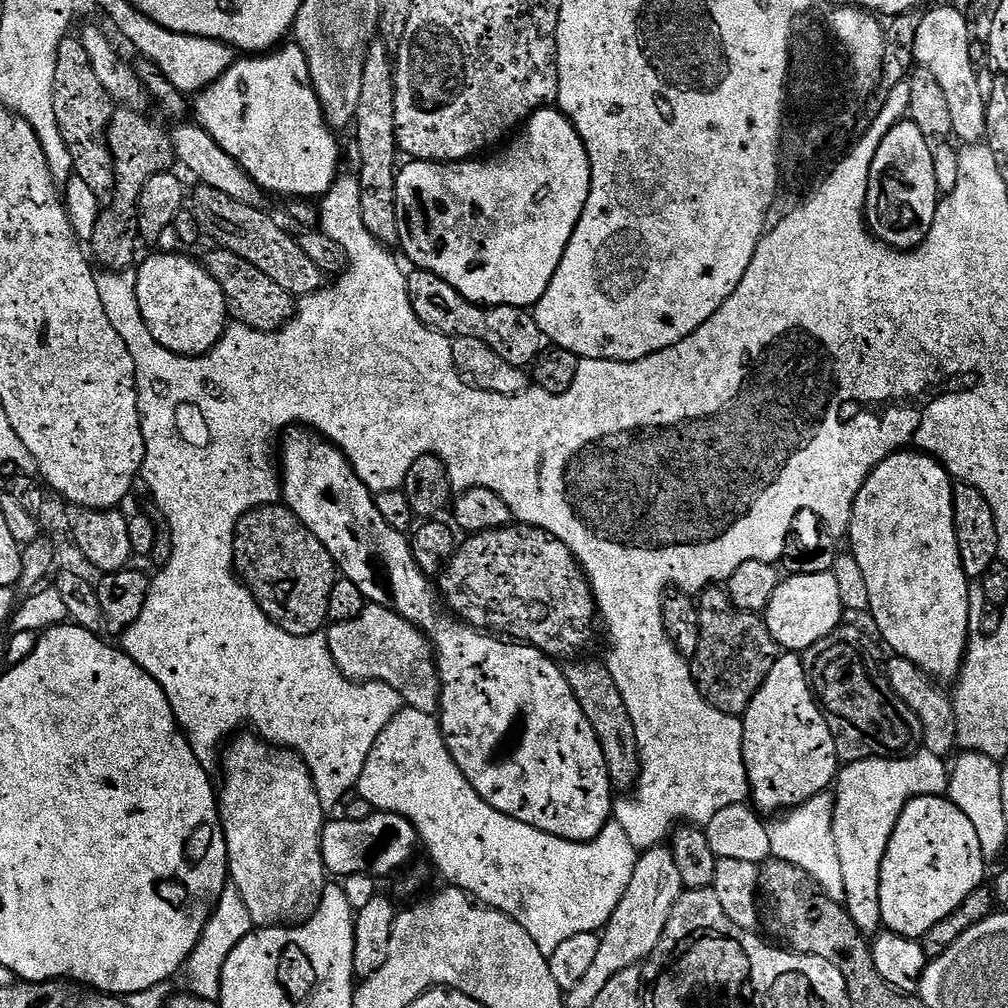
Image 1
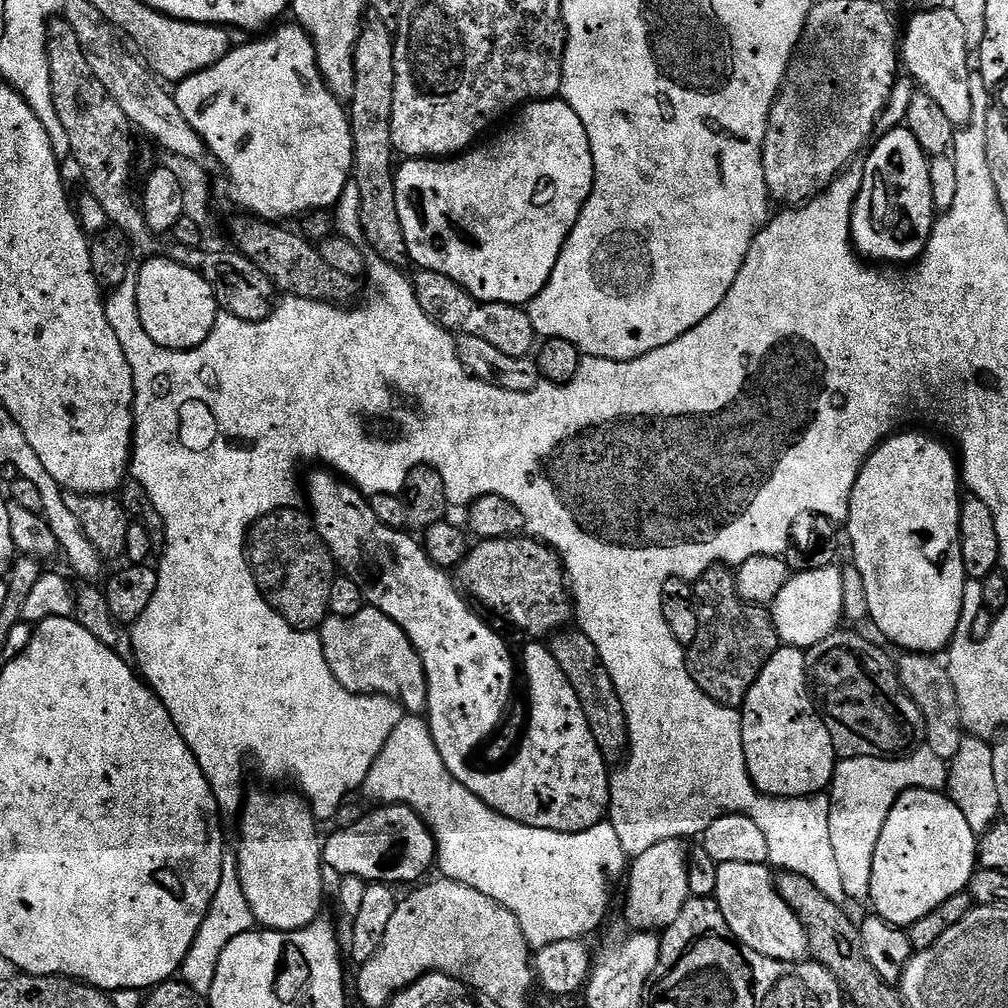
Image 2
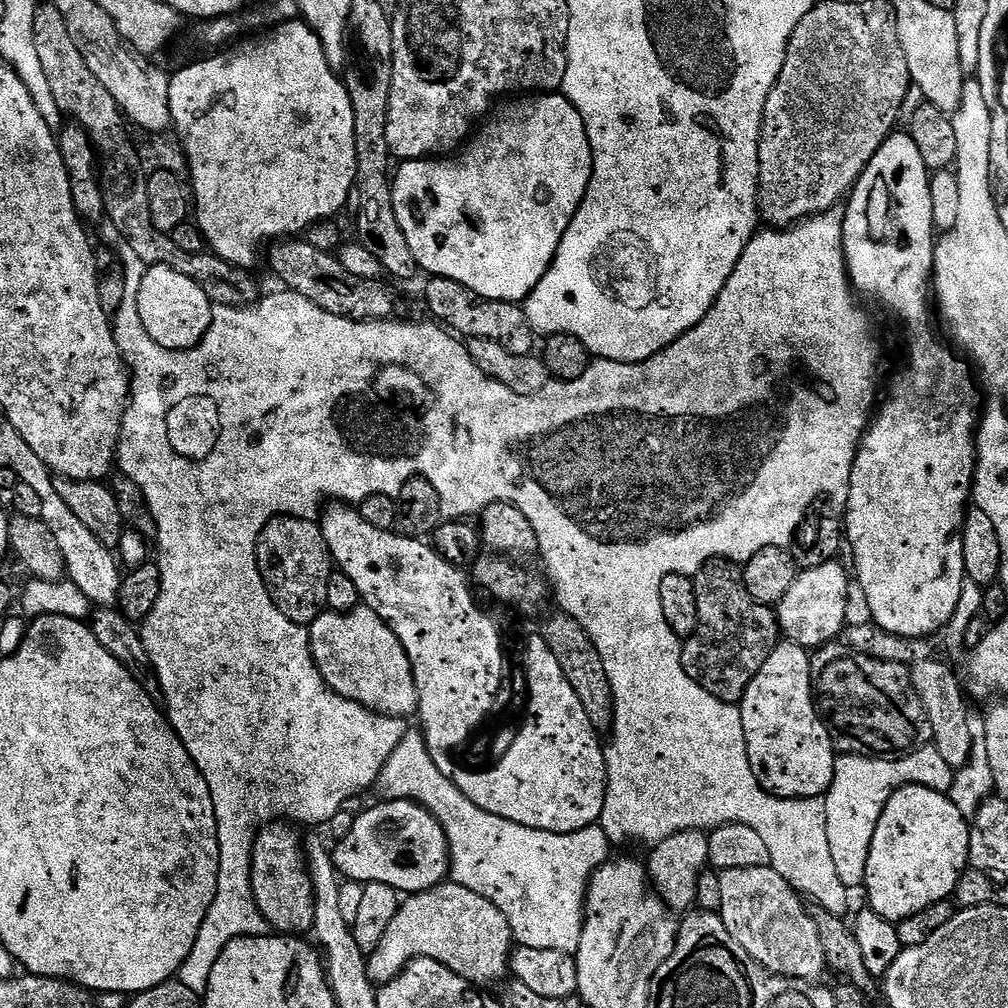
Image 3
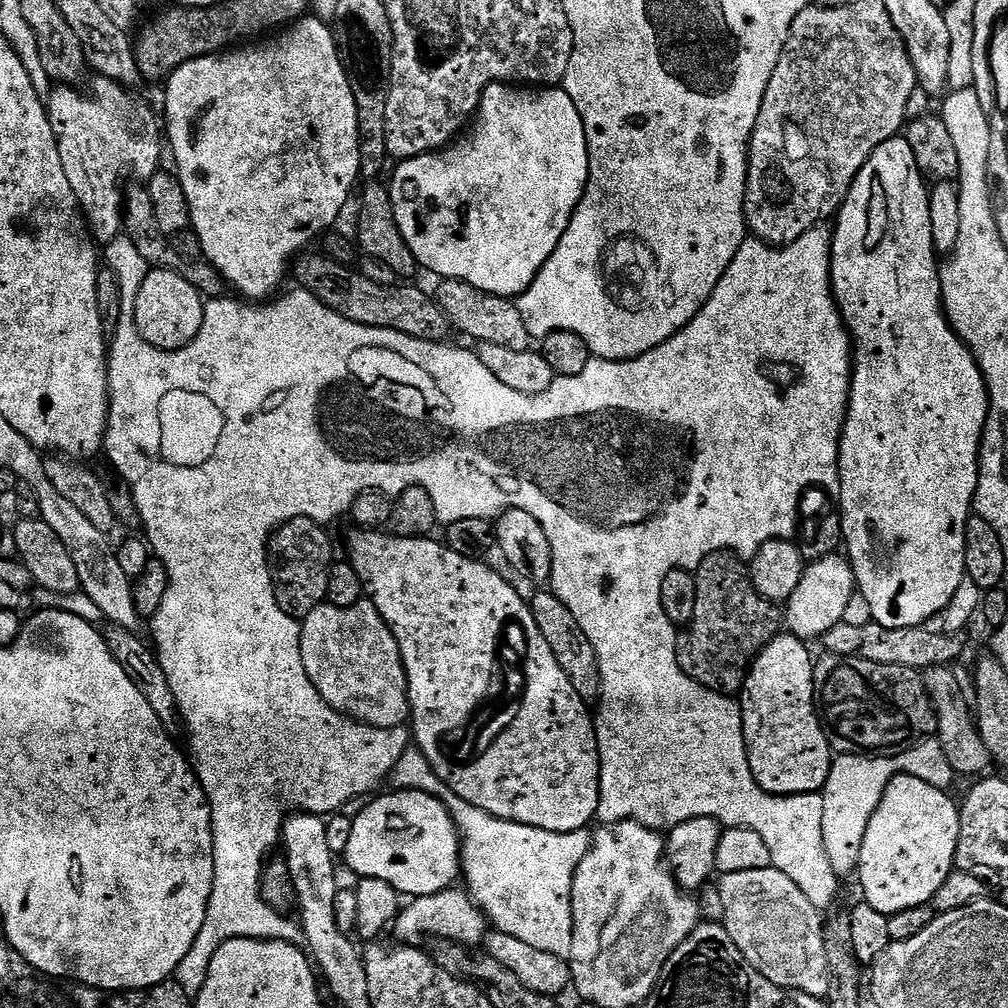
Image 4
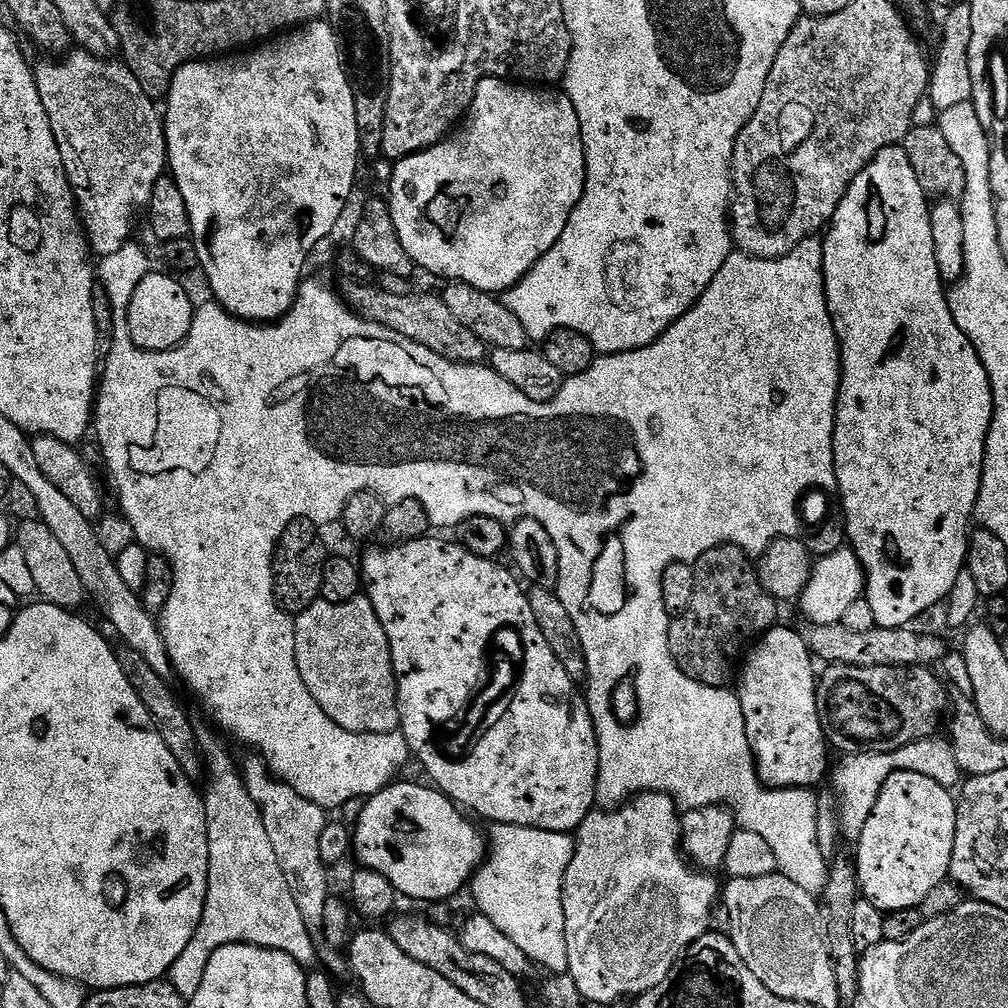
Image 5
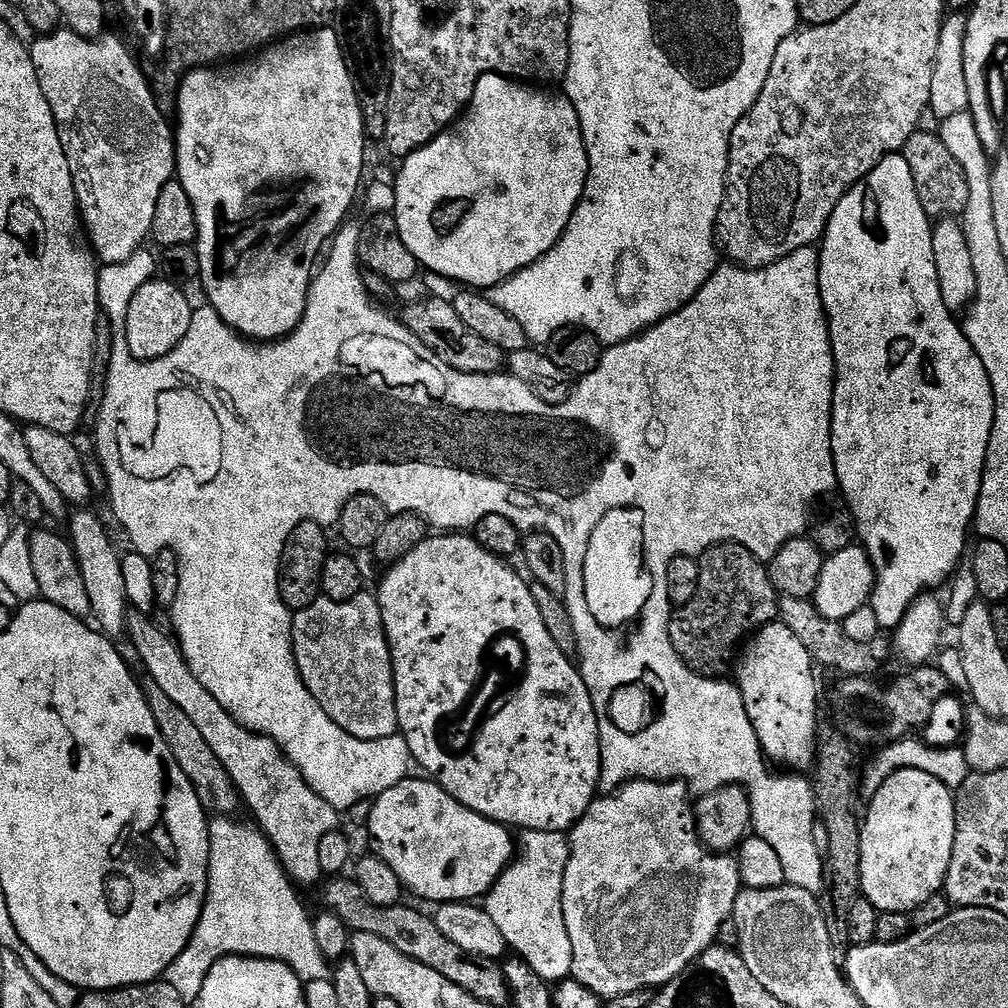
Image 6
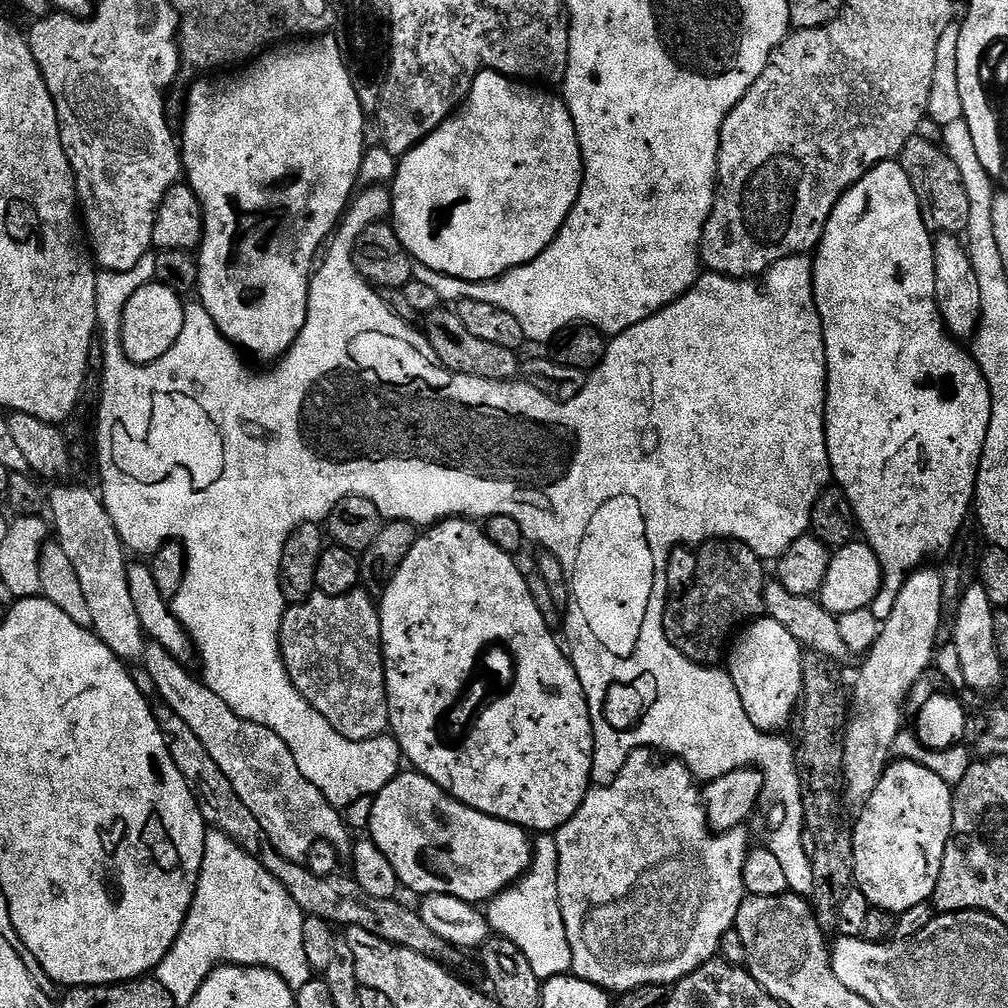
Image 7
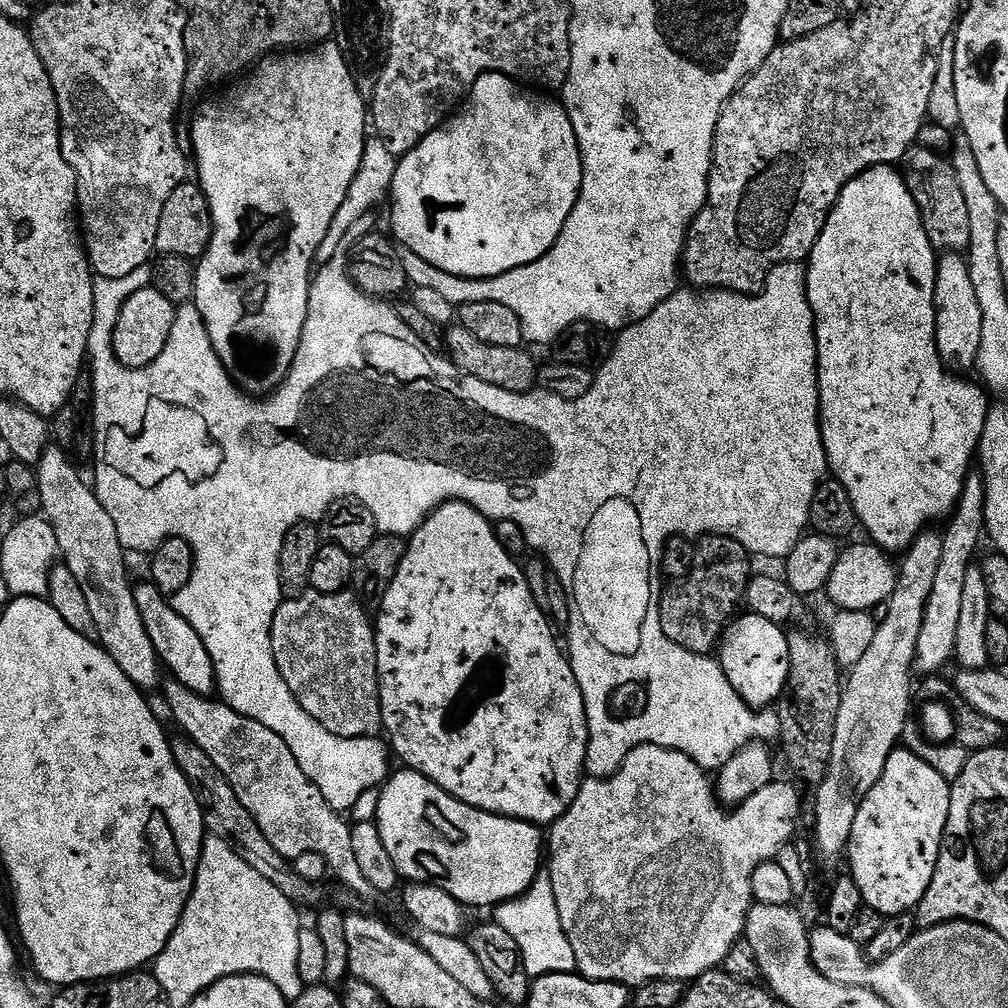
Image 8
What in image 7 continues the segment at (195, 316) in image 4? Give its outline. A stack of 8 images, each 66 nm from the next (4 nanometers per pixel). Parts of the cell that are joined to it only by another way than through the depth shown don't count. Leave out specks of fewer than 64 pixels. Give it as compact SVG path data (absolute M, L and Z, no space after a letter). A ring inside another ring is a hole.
M150 283L142 286L126 302L126 310L122 314L122 326L120 327L120 341L126 358L132 364L152 364L174 342L178 342L178 334L182 334L184 325L184 309L186 307L181 293L170 290L170 286L162 286L158 283Z

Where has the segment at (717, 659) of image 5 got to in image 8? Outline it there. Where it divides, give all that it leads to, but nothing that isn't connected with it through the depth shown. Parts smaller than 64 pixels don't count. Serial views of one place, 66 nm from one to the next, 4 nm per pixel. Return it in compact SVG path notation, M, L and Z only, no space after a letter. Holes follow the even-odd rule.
M701 536L695 550L688 577L675 586L668 586L672 588L665 587L661 591L662 634L695 656L712 656L724 639L729 624L741 615L745 607L748 584L754 575L754 560L742 542L729 536Z

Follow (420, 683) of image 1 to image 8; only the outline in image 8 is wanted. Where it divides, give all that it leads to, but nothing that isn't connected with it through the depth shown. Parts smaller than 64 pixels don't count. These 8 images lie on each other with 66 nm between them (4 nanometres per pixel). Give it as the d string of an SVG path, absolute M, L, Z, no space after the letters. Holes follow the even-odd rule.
M309 590L293 600L285 599L274 614L274 622L272 623L274 662L286 682L286 686L290 686L294 698L298 698L302 710L306 710L306 714L310 714L310 718L322 722L322 726L326 726L326 730L330 730L330 734L341 736L342 738L350 738L351 740L359 736L376 736L382 728L380 718L380 679L378 678L378 658L376 657L376 629L370 616L368 620L367 611L369 612L369 609L365 607L355 591L345 590L323 596L321 592Z

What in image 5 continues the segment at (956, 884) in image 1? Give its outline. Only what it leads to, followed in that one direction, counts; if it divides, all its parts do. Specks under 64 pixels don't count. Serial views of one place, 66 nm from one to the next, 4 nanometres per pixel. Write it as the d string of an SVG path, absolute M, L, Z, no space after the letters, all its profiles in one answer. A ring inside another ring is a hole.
M895 772L886 778L870 818L855 845L856 877L860 880L863 899L874 902L880 911L887 914L919 908L920 903L932 892L937 891L949 879L954 850L954 830L956 829L957 797L949 789L938 786L934 778L913 772Z

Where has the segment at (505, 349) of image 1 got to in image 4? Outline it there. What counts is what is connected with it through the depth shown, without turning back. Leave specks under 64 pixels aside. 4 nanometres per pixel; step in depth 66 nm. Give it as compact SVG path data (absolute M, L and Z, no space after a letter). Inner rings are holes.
M441 279L439 284L440 289L434 292L434 299L455 331L457 328L465 332L470 339L480 344L506 346L506 350L527 352L533 347L534 338L526 330L526 322L518 306L509 297L483 292L461 280Z

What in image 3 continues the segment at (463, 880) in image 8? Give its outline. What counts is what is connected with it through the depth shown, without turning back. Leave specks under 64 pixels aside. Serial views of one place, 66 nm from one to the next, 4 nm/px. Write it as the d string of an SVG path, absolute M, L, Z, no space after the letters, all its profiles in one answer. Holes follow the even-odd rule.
M384 800L356 816L346 838L335 845L332 861L345 881L366 885L382 882L401 894L425 892L445 883L450 872L448 839L442 826L413 800Z

